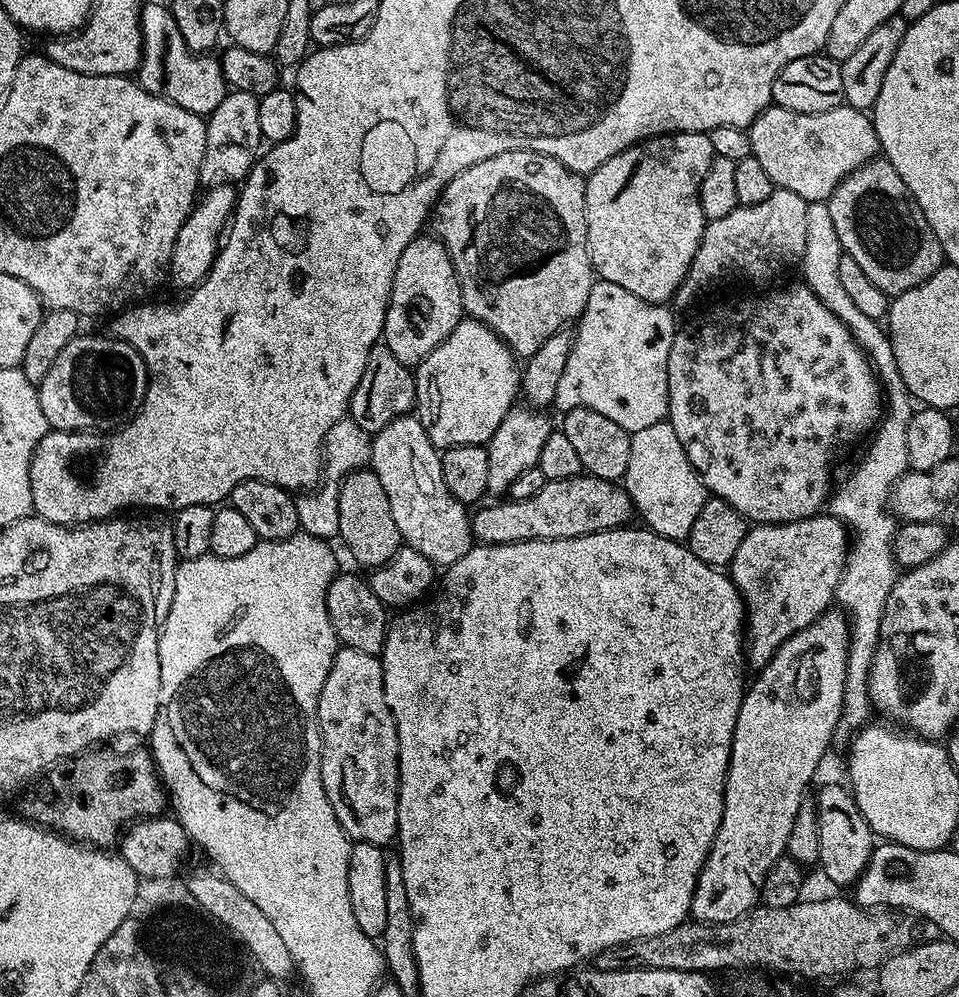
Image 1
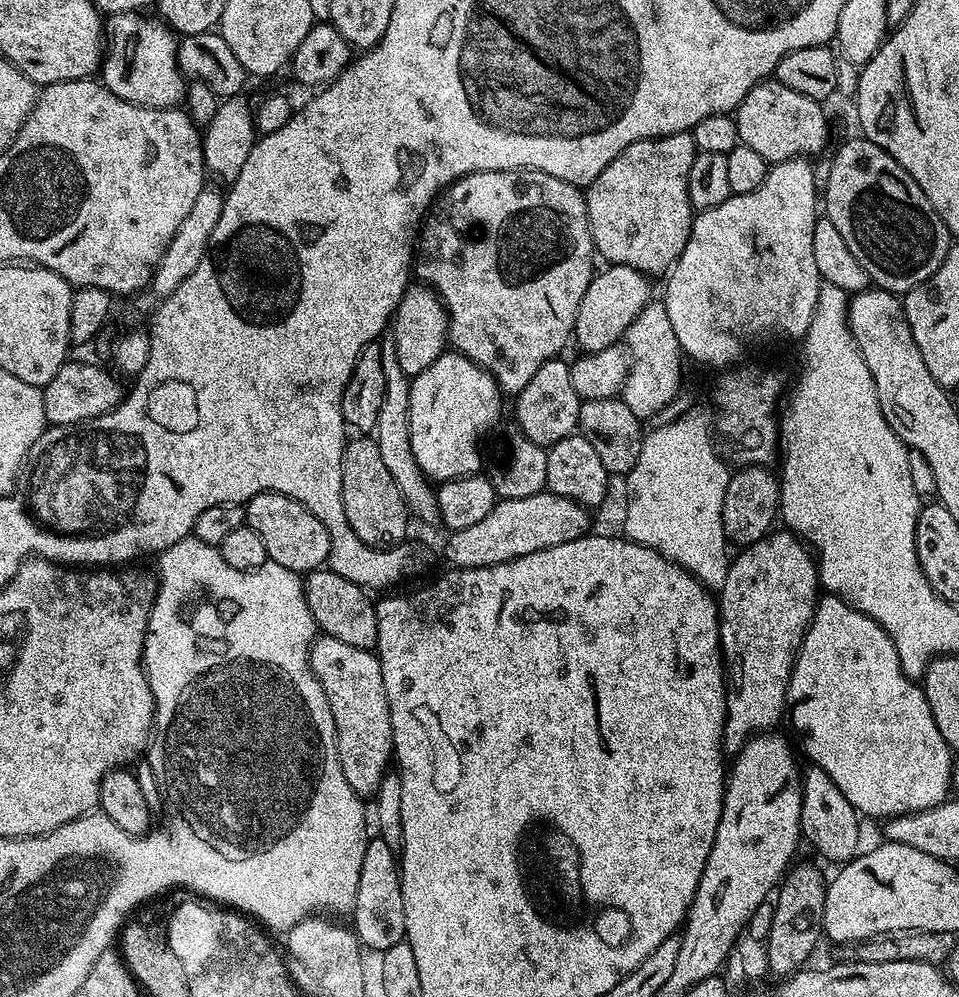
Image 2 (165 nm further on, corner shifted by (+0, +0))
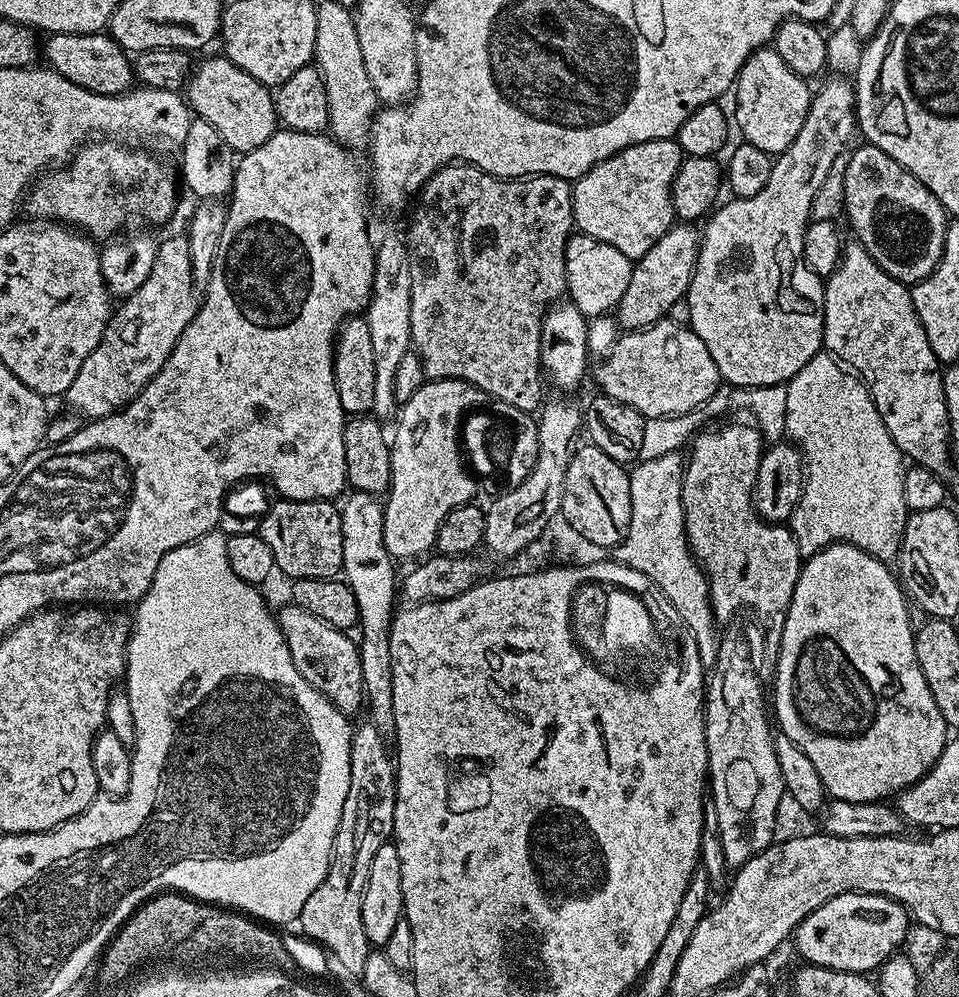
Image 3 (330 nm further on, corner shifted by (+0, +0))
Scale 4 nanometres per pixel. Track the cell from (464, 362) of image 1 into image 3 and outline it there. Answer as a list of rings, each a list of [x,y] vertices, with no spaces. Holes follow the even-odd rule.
[[[428,380],[410,399],[399,405],[398,419],[395,421],[396,433],[391,433],[390,436],[392,482],[388,485],[386,499],[383,501],[385,546],[394,561],[408,560],[411,556],[420,558],[431,553],[446,514],[458,506],[473,503],[475,496],[472,495],[478,492],[478,484],[473,473],[466,467],[460,439],[462,421],[466,414],[484,399],[485,392],[473,384],[467,384],[465,380]]]

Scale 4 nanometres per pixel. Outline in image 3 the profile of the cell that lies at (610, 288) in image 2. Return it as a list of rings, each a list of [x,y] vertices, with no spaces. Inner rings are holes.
[[[673,223],[668,232],[662,234],[662,238],[658,238],[654,246],[650,246],[650,250],[646,250],[646,254],[633,263],[629,288],[614,309],[615,319],[621,329],[649,327],[665,319],[671,307],[687,297],[690,278],[694,274],[698,258],[701,235],[701,229],[691,223]]]

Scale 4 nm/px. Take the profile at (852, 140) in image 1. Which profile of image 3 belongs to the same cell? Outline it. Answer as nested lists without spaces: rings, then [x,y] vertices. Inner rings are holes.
[[[765,46],[756,52],[751,52],[742,66],[742,70],[736,76],[734,93],[736,92],[736,116],[734,112],[734,124],[740,127],[743,143],[750,146],[758,146],[758,150],[769,154],[784,152],[798,138],[798,130],[802,130],[802,122],[806,122],[808,107],[812,101],[813,93],[808,92],[809,81],[803,76],[794,74],[782,58],[778,58],[775,48]]]

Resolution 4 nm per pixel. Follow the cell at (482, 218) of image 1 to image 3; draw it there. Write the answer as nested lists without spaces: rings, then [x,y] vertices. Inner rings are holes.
[[[453,162],[445,164],[444,167],[434,173],[429,180],[424,183],[424,187],[418,193],[418,199],[415,201],[416,213],[412,216],[412,225],[408,228],[406,243],[408,246],[408,261],[410,262],[410,334],[412,335],[412,348],[422,362],[422,370],[428,380],[465,380],[467,384],[473,384],[475,388],[481,388],[491,399],[501,400],[518,410],[529,414],[535,413],[541,407],[545,399],[544,392],[540,389],[540,380],[542,384],[542,369],[540,366],[540,321],[548,313],[548,309],[557,303],[565,295],[566,284],[566,248],[569,236],[574,232],[574,221],[572,218],[572,184],[567,180],[557,176],[525,176],[523,178],[509,178],[506,176],[492,176],[472,164],[463,162]]]

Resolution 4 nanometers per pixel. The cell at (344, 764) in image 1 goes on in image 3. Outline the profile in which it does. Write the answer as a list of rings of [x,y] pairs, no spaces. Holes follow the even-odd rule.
[[[291,602],[285,604],[285,608],[278,612],[278,623],[284,635],[286,646],[290,650],[290,658],[294,658],[294,666],[298,666],[298,674],[302,674],[302,678],[306,678],[306,682],[310,682],[310,686],[314,686],[314,690],[321,692],[343,716],[355,717],[355,712],[359,708],[363,709],[366,704],[362,662],[360,661],[357,641],[353,637],[351,640],[348,637],[351,635],[347,631],[322,622],[322,618],[310,614],[310,610],[302,610],[302,606]]]

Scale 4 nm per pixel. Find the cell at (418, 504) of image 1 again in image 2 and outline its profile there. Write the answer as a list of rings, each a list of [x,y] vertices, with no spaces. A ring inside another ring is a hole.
[[[391,338],[385,339],[380,344],[380,357],[382,358],[382,372],[386,374],[386,390],[382,394],[382,410],[378,410],[378,422],[374,429],[374,439],[378,450],[382,450],[382,462],[386,470],[390,470],[390,478],[398,486],[409,513],[420,520],[435,521],[440,515],[436,505],[436,494],[433,485],[427,476],[414,462],[414,454],[410,450],[410,390],[412,385],[409,376],[404,373],[402,366],[398,366],[396,347]]]

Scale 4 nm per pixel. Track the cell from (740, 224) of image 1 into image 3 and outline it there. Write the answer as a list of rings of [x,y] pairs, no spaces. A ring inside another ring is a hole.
[[[832,74],[829,77],[829,80],[820,89],[815,89],[806,114],[806,122],[802,122],[802,130],[798,130],[798,138],[794,138],[794,142],[789,148],[773,159],[770,179],[767,180],[766,186],[762,186],[762,190],[758,190],[758,194],[754,194],[750,198],[732,198],[729,199],[729,204],[721,203],[707,217],[708,225],[704,224],[702,228],[698,258],[694,266],[694,274],[690,278],[686,297],[689,308],[689,318],[686,324],[694,334],[702,338],[702,342],[710,350],[710,356],[714,358],[714,363],[720,371],[721,381],[731,384],[736,390],[765,388],[775,384],[787,385],[788,380],[794,378],[794,374],[798,374],[798,370],[802,370],[802,366],[806,366],[806,362],[810,362],[810,358],[814,358],[824,348],[824,280],[818,274],[814,274],[814,270],[810,270],[810,266],[806,266],[802,254],[802,242],[810,223],[811,203],[814,202],[814,196],[818,194],[818,190],[822,190],[822,182],[826,181],[834,158],[846,149],[848,138],[858,130],[856,90],[853,81],[844,74]]]

